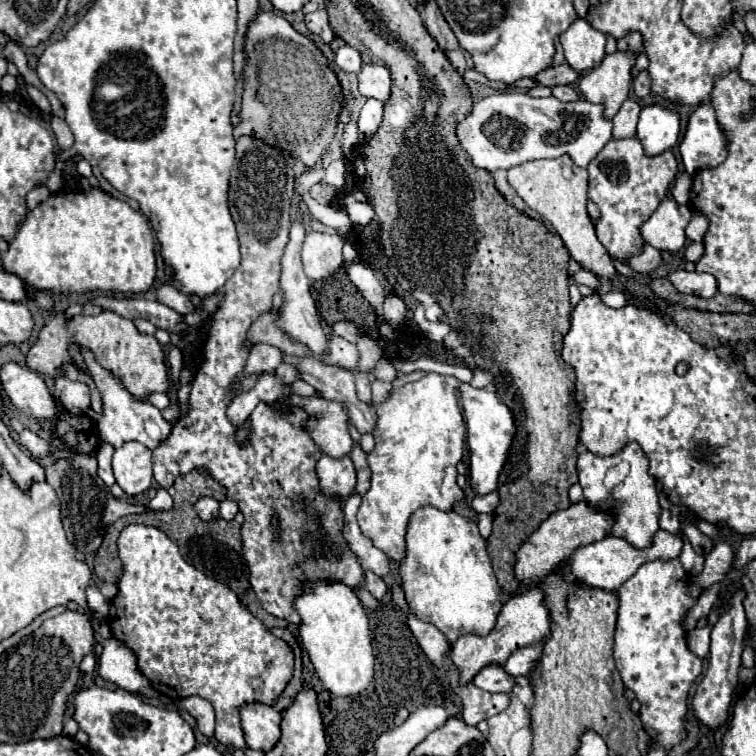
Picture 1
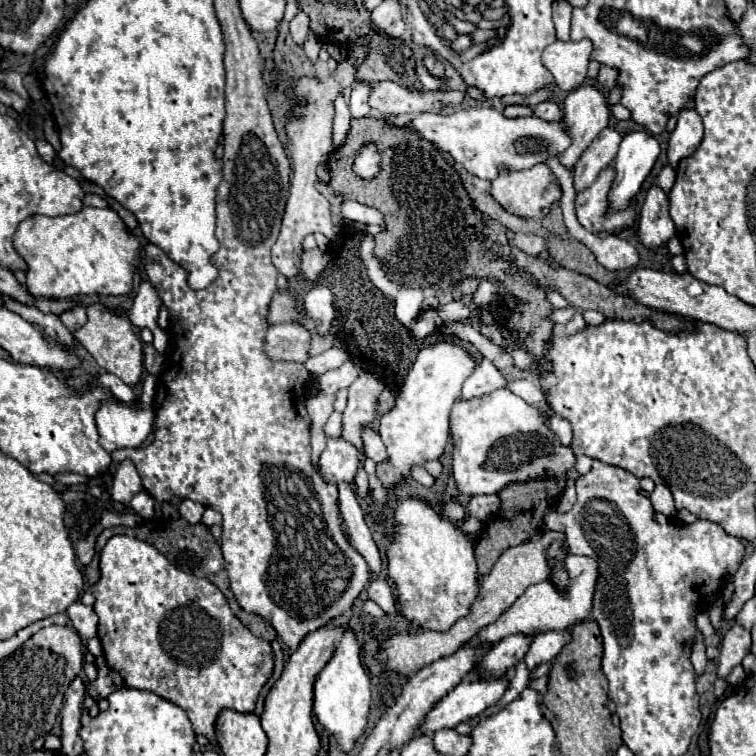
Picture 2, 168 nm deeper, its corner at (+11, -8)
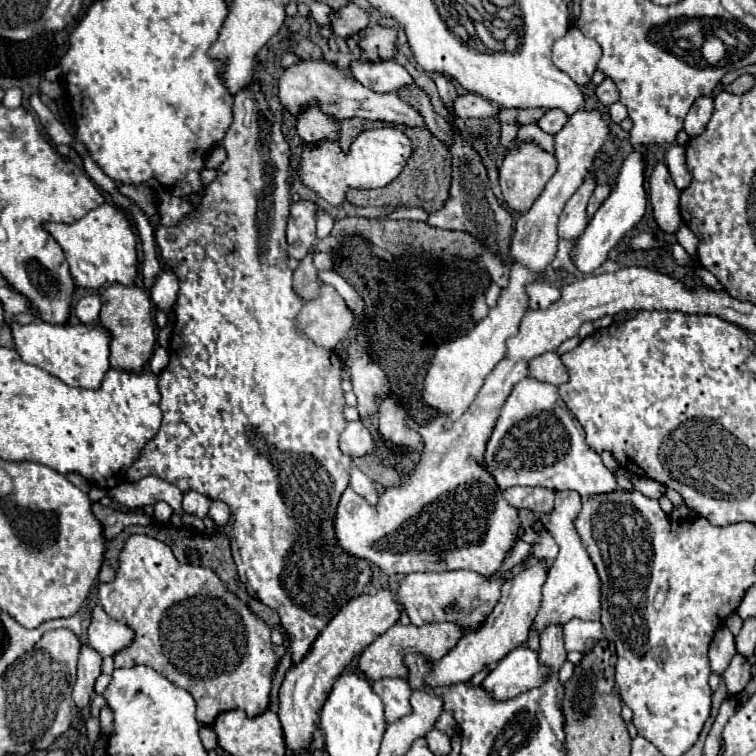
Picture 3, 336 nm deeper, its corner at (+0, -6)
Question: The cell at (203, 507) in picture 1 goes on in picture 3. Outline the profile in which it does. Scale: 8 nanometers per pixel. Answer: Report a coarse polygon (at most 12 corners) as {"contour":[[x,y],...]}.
{"contour":[[199,492],[183,496],[183,510],[205,518],[211,498]]}

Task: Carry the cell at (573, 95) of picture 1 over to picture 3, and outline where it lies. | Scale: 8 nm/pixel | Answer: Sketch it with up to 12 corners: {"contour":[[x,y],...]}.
{"contour":[[559,108],[547,110],[537,124],[547,134],[565,126],[567,114]]}

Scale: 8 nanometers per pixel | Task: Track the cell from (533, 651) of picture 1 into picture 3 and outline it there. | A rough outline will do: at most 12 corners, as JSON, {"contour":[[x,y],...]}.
{"contour":[[573,618],[563,626],[567,652],[587,652],[603,638],[601,622]]}

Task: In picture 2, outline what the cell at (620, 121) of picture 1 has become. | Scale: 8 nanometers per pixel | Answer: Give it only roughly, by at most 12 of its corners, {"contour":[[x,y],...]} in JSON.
{"contour":[[604,128],[572,172],[582,192],[616,158],[622,136]]}

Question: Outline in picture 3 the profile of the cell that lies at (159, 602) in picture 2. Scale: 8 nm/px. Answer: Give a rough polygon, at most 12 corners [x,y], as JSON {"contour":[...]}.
{"contour":[[133,534],[99,584],[199,724],[267,710],[283,648],[211,568]]}

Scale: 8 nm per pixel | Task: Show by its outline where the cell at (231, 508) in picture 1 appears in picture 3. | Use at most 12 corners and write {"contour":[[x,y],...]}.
{"contour":[[211,502],[209,518],[225,526],[231,512],[225,502]]}

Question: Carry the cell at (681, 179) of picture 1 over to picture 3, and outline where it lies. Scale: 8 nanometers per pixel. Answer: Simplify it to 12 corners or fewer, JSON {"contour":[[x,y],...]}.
{"contour":[[679,144],[667,150],[671,178],[679,190],[691,182],[685,164],[685,146]]}

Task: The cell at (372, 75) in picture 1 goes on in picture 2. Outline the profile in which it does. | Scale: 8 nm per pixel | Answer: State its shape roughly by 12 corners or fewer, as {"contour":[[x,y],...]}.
{"contour":[[376,82],[382,116],[440,112],[464,102],[456,90],[408,90]]}

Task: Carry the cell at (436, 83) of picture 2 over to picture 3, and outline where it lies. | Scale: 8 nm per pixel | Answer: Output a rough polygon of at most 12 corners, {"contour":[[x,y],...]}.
{"contour":[[353,60],[357,82],[377,94],[415,78],[397,62]]}

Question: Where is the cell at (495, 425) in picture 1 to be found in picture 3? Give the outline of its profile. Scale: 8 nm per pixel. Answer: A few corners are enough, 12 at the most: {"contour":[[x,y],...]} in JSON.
{"contour":[[515,384],[481,466],[501,490],[619,490],[557,386]]}

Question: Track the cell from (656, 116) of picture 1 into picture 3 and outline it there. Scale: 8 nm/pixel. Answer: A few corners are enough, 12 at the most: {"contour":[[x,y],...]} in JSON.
{"contour":[[629,152],[609,198],[575,246],[581,272],[645,214],[645,154]]}

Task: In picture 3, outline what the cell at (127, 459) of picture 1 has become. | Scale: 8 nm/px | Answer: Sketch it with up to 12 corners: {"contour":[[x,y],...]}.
{"contour":[[157,476],[125,482],[109,490],[109,498],[139,508],[165,500],[193,532],[205,532],[201,518],[181,506],[177,486]]}

